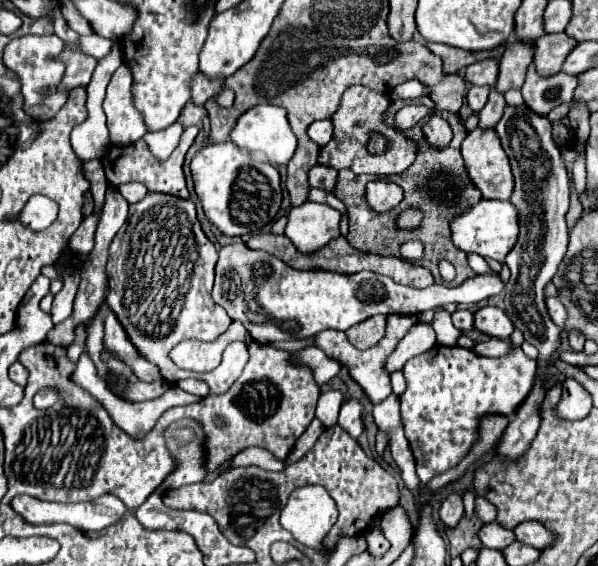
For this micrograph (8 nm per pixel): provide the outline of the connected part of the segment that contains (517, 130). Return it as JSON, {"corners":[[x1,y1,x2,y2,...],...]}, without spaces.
{"corners":[[524,105,506,107,496,133,506,155,510,157,510,167,514,173,514,191,508,201,520,215,520,235,516,247,512,247,512,251,506,255,506,265,512,271,512,277,506,283,506,313,522,331,524,339,540,351,538,375,546,377,546,365,560,347,560,329,546,313,544,285,554,277,568,247,568,229,564,215,568,211,570,177,564,165,562,151,552,141,550,121,546,117,538,117]]}

